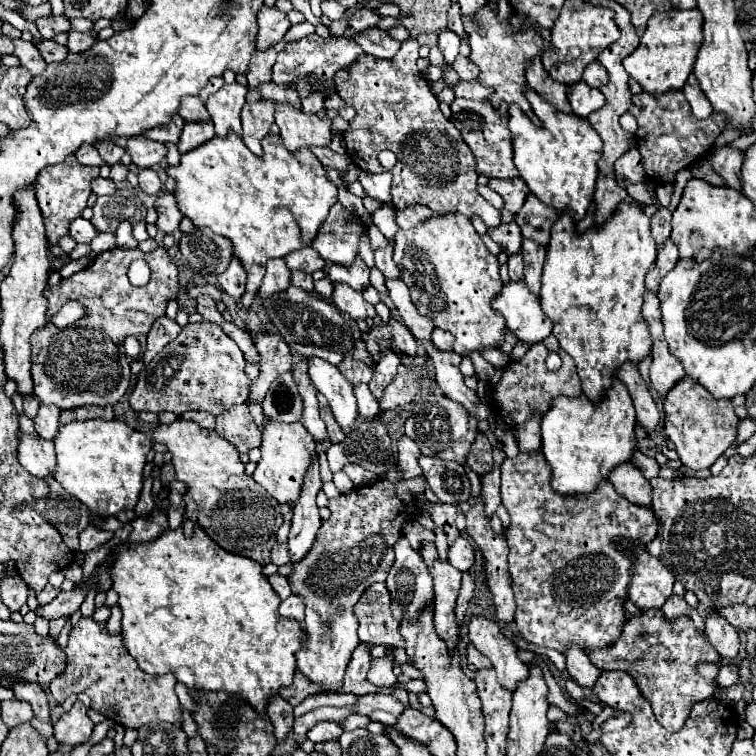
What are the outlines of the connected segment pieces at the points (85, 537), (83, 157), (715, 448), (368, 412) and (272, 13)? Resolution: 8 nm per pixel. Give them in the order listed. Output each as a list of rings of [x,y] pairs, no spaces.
[[[87,527],[81,535],[81,551],[83,553],[89,553],[89,551],[95,551],[99,547],[103,547],[107,541],[113,539],[113,533],[111,531],[103,531],[103,529],[95,529],[95,527]]]
[[[79,147],[79,151],[75,153],[75,157],[77,157],[77,161],[83,163],[83,165],[97,165],[97,167],[103,165],[103,159],[101,159],[101,155],[97,153],[95,147]]]
[[[683,379],[665,397],[665,433],[675,443],[675,451],[689,469],[709,469],[721,453],[735,441],[737,423],[733,405],[727,399],[713,399],[705,387],[695,385],[693,379]]]
[[[357,385],[355,387],[355,397],[357,397],[357,403],[359,403],[359,415],[367,421],[373,421],[379,413],[379,405],[377,405],[377,399],[371,395],[369,387],[367,385]]]
[[[263,7],[263,11],[259,11],[257,15],[257,23],[259,33],[255,39],[255,47],[259,51],[269,51],[271,47],[275,47],[291,27],[285,13],[277,11],[275,7]]]

